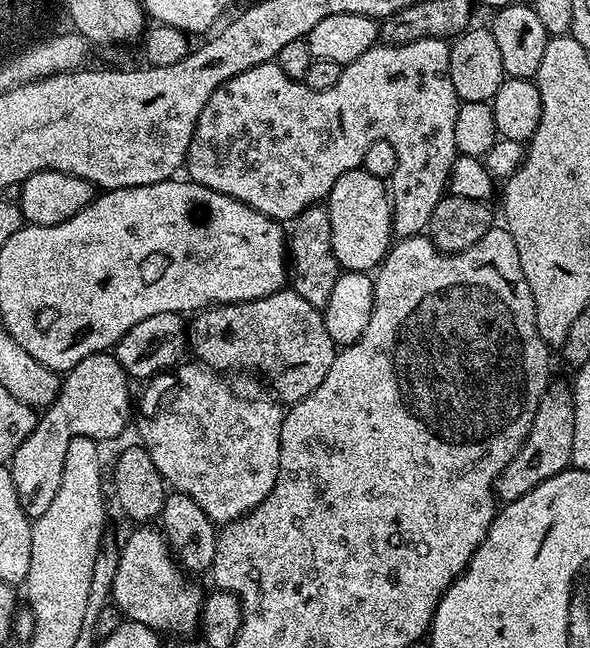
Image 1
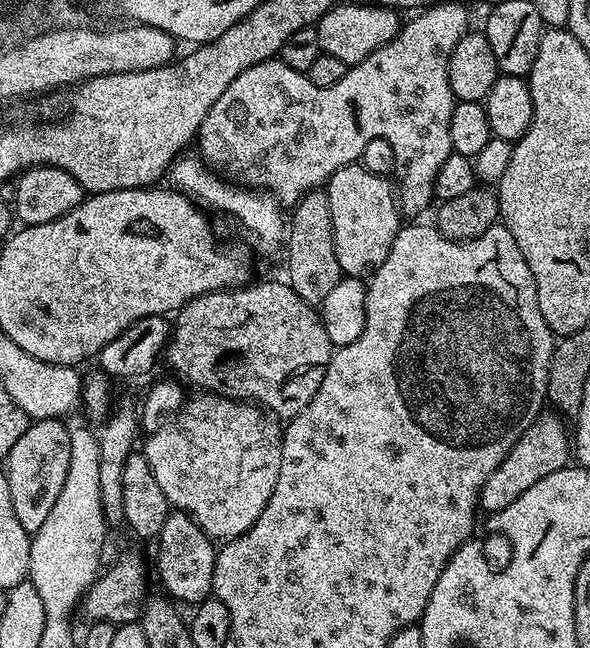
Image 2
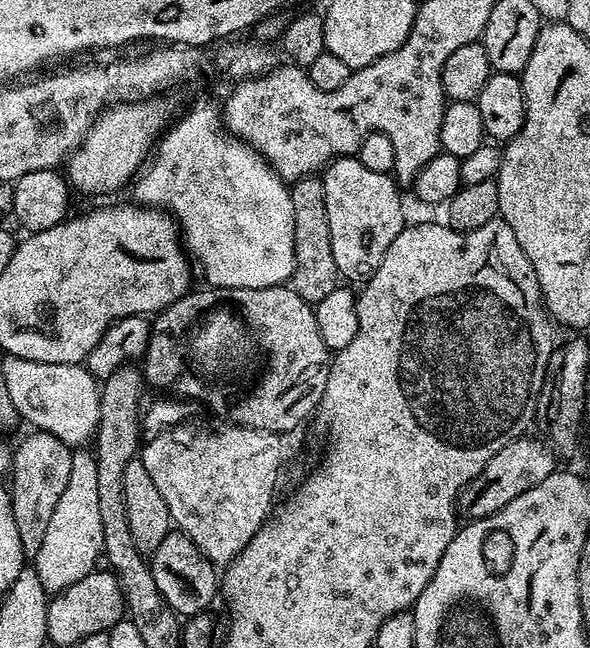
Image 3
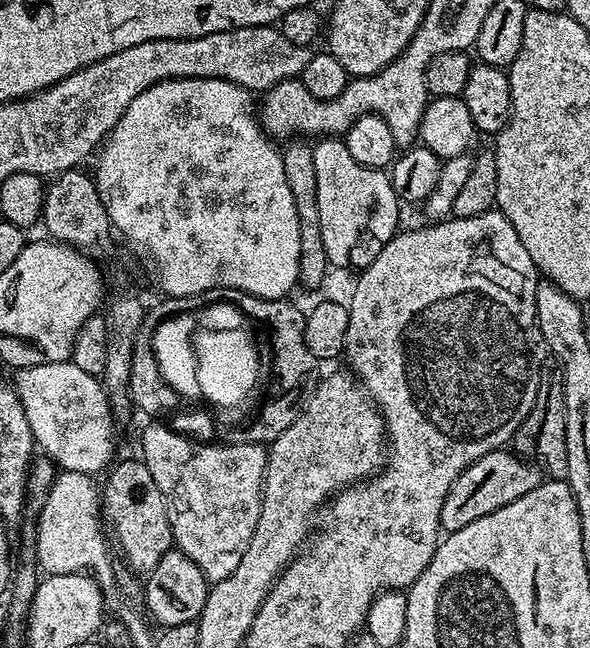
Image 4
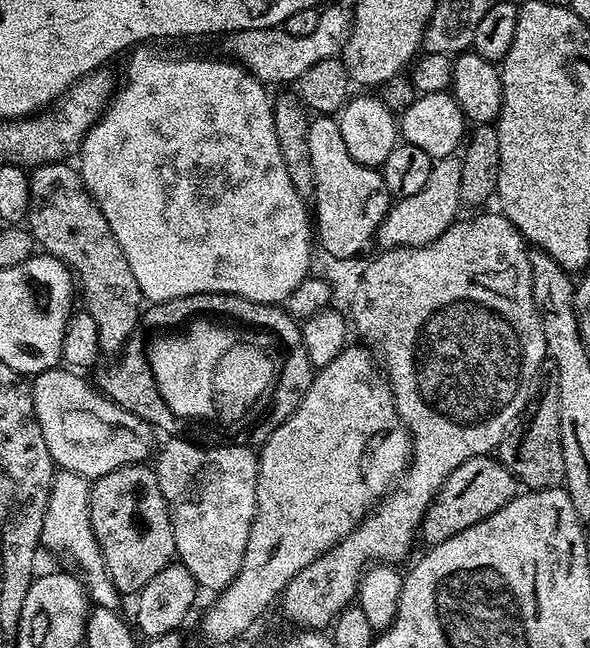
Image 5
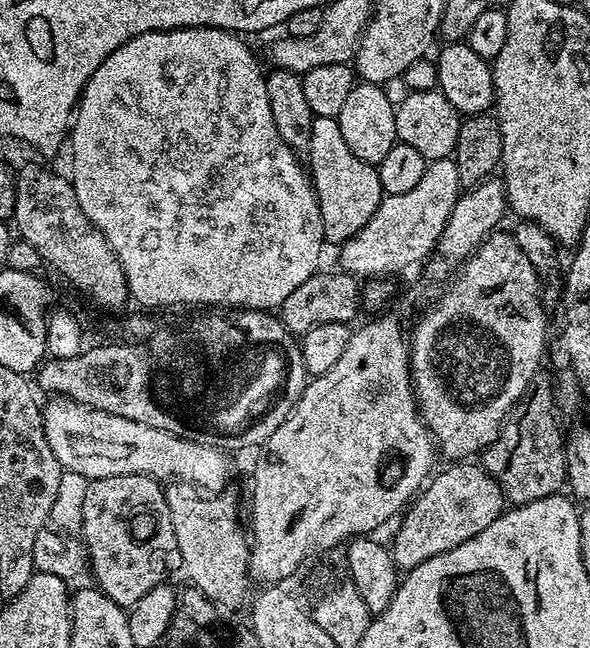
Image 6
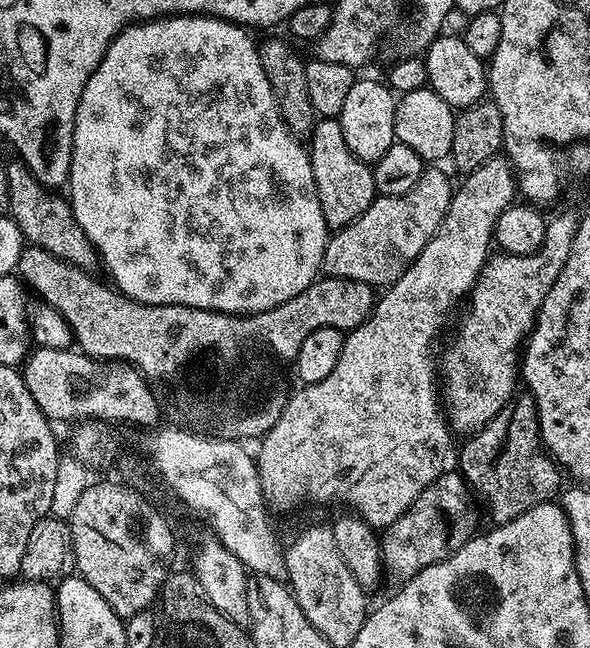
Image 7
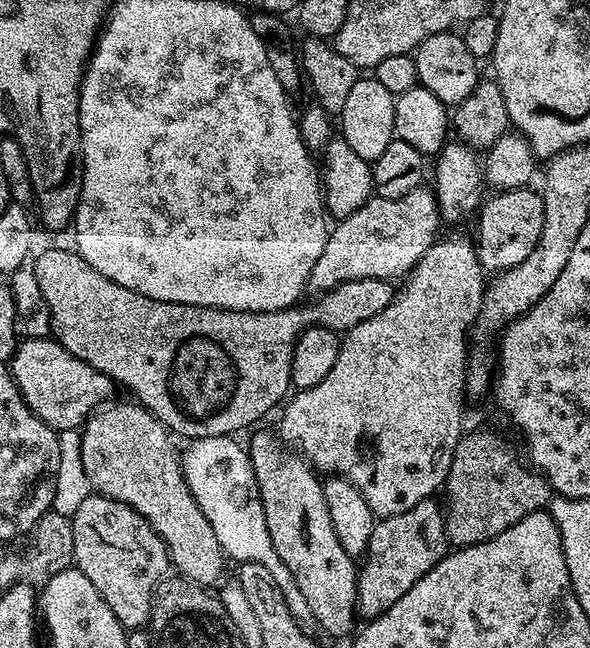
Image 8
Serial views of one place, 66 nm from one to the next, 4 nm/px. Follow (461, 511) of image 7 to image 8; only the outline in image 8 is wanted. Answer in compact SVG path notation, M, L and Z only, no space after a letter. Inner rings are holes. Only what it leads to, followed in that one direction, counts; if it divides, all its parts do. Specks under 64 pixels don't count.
M429 498L402 514L385 516L372 525L368 551L362 557L356 577L356 606L364 618L381 616L402 594L422 578L450 551L446 512Z

